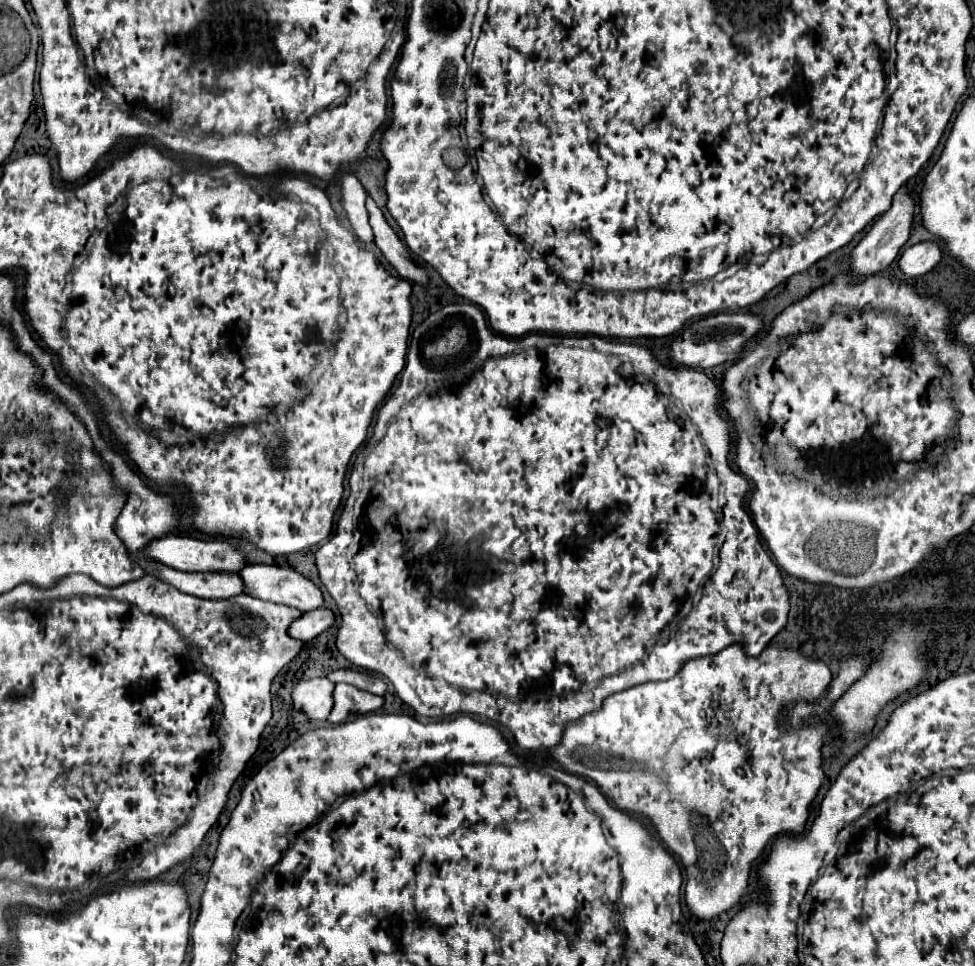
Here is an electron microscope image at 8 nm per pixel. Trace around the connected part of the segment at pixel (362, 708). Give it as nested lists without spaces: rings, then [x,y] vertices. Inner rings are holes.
[[[337,684],[333,698],[335,698],[335,706],[327,718],[331,724],[341,724],[351,714],[369,714],[383,706],[381,696],[363,692],[351,684]]]

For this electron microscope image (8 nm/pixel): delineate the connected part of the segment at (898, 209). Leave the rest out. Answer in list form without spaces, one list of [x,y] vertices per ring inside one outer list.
[[[903,186],[895,196],[893,196],[893,206],[871,226],[869,234],[857,244],[857,248],[853,250],[851,256],[851,266],[853,272],[857,276],[869,276],[875,272],[885,270],[895,256],[899,254],[901,246],[909,240],[909,232],[911,232],[911,224],[913,224],[913,216],[915,216],[915,200],[911,196],[909,186]]]

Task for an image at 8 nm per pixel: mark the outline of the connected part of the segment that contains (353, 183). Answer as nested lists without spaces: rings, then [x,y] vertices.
[[[345,174],[341,180],[341,198],[343,198],[343,208],[347,212],[347,218],[351,222],[351,228],[355,236],[363,244],[373,244],[373,230],[369,226],[369,212],[365,208],[367,192],[361,186],[361,182],[353,174]]]

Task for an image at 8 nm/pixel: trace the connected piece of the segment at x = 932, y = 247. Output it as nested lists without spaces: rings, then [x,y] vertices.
[[[919,242],[905,250],[905,254],[899,260],[899,268],[911,278],[923,276],[939,264],[941,256],[943,246],[939,242]]]

